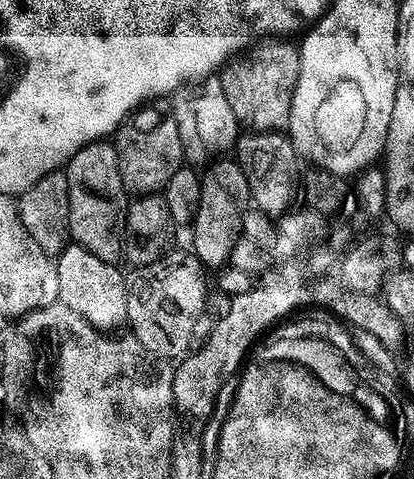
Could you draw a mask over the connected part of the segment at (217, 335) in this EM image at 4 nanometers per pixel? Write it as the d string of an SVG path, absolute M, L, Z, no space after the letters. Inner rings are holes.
M250 289L243 295L231 297L229 303L231 306L212 327L211 334L203 341L203 346L187 358L184 356L178 362L180 365L176 367L175 373L170 374L171 400L178 416L179 413L183 417L209 416L215 409L215 396L218 395L223 380L235 368L238 370L244 364L243 356L246 355L247 348L258 339L259 332L295 309L291 301L283 301L283 293L275 293L275 289L267 289L267 293L255 293Z

